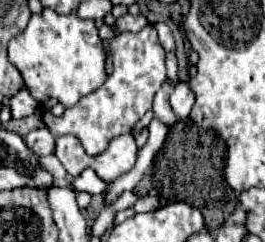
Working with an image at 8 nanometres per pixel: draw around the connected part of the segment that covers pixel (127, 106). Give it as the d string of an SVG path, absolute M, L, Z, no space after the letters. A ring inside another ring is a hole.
M146 25L140 33L118 33L112 41L112 63L114 71L108 81L96 91L84 95L76 105L68 107L62 117L42 115L44 125L58 135L76 135L88 155L98 155L108 145L108 139L116 135L130 133L132 127L144 117L144 113L152 107L152 99L160 85L166 79L164 67L164 49L158 43L156 29Z

